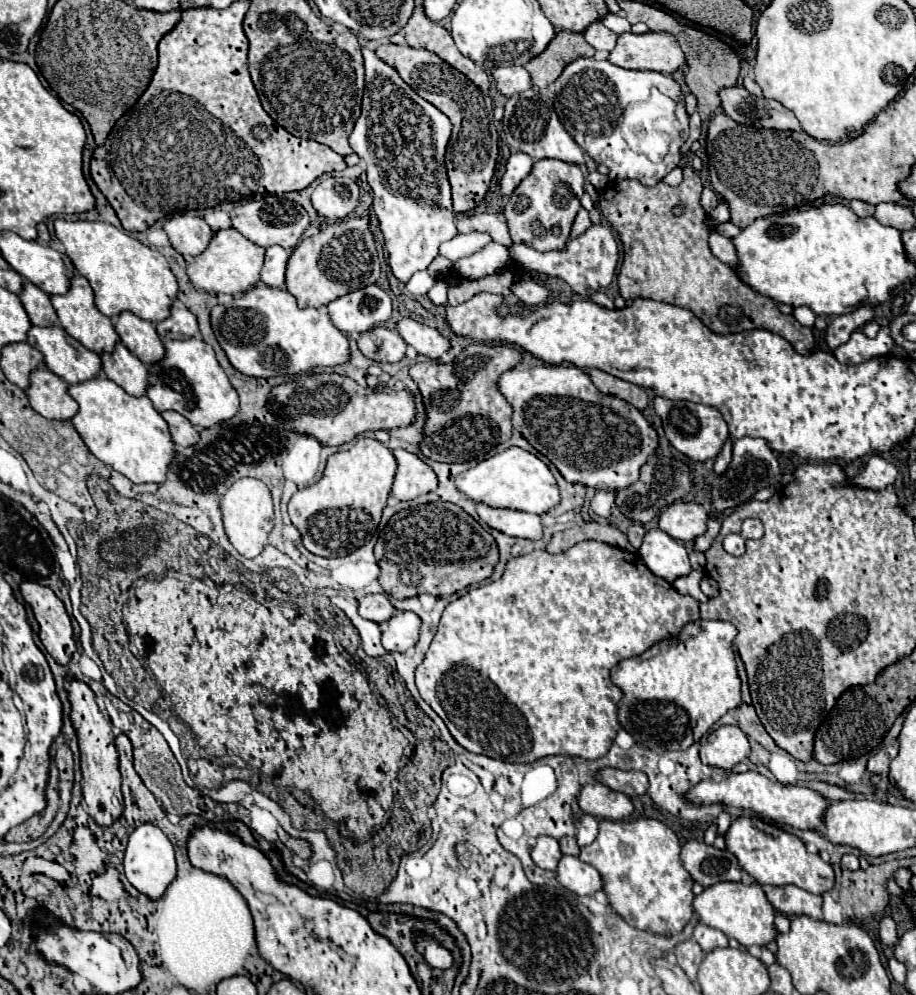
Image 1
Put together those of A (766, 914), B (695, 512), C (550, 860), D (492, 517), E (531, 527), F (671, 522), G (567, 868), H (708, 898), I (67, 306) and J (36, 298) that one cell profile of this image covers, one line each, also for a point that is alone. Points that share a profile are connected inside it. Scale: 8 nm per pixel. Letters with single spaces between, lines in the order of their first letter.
A H
B F
C
D E
G
I
J

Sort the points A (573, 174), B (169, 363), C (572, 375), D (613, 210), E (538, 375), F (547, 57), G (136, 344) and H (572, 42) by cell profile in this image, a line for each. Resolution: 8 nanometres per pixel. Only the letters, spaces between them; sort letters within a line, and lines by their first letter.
A
B
C E
D
F H
G

